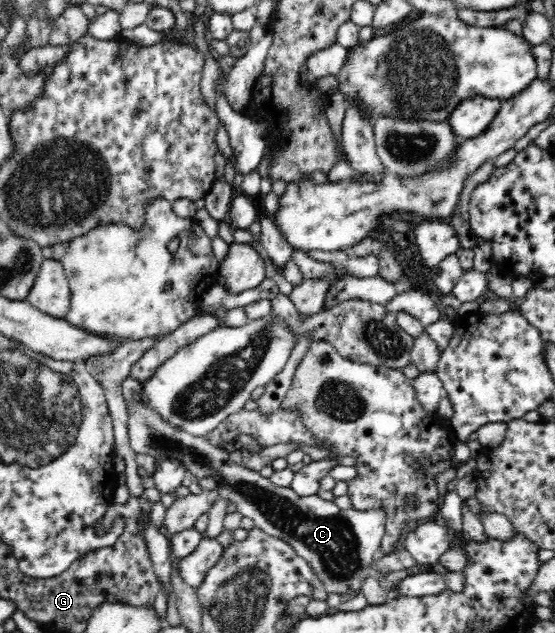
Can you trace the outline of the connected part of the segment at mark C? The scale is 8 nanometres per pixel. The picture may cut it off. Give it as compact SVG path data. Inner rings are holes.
M133 399L131 409L128 411L128 431L130 445L136 453L147 453L153 458L176 458L186 466L189 473L196 475L201 489L216 489L219 497L228 498L236 503L237 511L244 517L254 520L255 528L268 533L270 536L279 537L286 541L296 552L314 569L314 572L324 583L328 593L344 595L344 593L360 593L361 582L366 577L373 577L372 563L375 561L382 539L385 535L386 508L369 510L340 510L334 502L322 500L318 495L300 497L291 487L274 485L269 478L262 477L252 469L244 469L243 465L235 463L228 458L228 454L212 445L206 437L194 437L181 428L166 422L157 412L148 406L144 400Z

